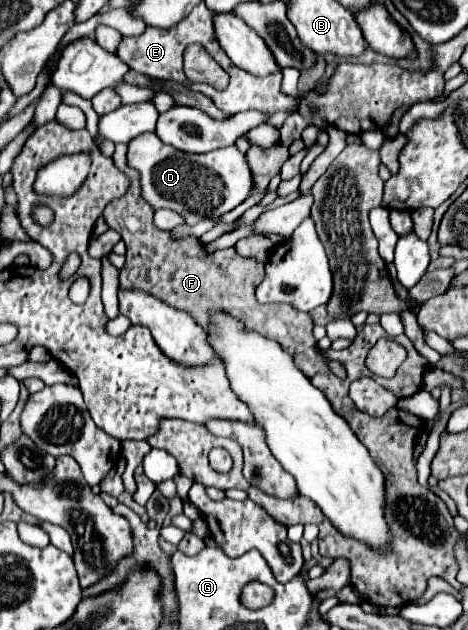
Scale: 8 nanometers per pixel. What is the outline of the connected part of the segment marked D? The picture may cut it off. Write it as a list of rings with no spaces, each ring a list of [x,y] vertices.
[[[140,134],[128,144],[128,164],[142,176],[144,200],[148,200],[154,210],[170,208],[180,212],[190,226],[204,218],[222,216],[234,210],[254,188],[246,156],[236,146],[226,146],[206,154],[184,154],[160,144],[156,134]]]

